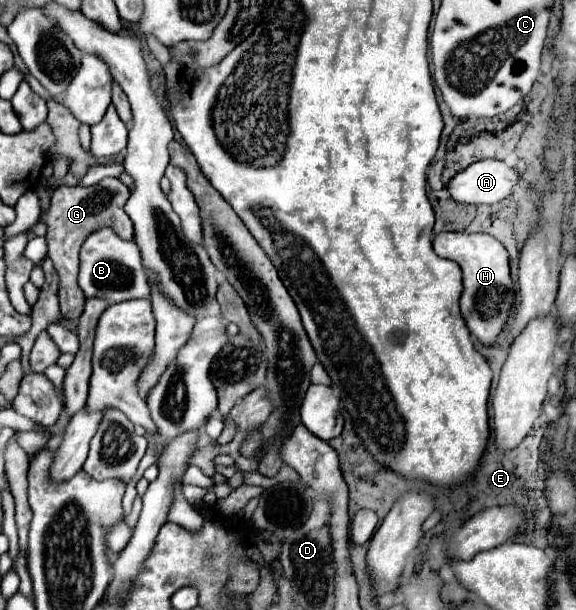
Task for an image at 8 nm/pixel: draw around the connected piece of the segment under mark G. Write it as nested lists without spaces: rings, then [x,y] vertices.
[[[106,177],[100,183],[92,185],[92,187],[68,187],[62,185],[56,191],[52,191],[52,203],[50,209],[46,213],[46,217],[42,219],[48,225],[48,257],[54,261],[54,267],[60,275],[60,309],[62,315],[68,319],[76,319],[82,313],[82,305],[86,301],[82,289],[76,283],[78,277],[78,253],[82,247],[82,241],[96,229],[108,225],[112,227],[122,239],[134,239],[134,227],[130,217],[124,211],[124,205],[130,197],[128,187],[116,179],[116,177]]]

